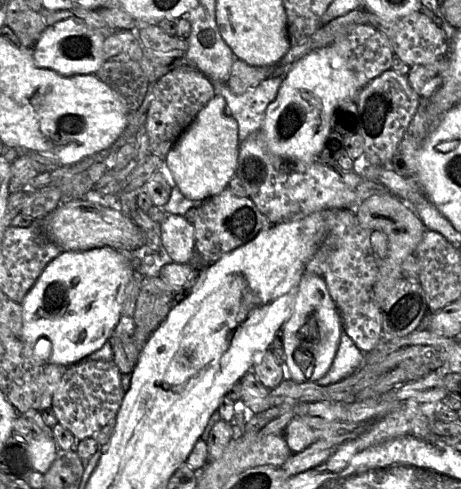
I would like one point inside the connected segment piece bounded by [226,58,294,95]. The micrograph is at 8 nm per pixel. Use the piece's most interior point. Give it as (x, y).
(243, 76)

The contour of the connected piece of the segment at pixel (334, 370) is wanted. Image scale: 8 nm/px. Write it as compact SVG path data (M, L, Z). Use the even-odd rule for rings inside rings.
M342 331L338 350L330 369L315 383L320 386L329 386L346 379L362 367L364 356L365 353Z

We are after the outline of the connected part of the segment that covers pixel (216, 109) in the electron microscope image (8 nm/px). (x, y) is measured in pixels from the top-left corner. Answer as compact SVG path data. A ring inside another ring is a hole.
M216 94L181 134L165 161L182 194L203 202L227 188L235 176L239 146L237 121L224 97Z

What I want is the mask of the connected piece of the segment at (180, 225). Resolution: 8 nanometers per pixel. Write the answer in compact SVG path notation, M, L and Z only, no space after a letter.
M167 214L160 226L162 243L172 262L188 264L194 249L194 225L184 215Z

